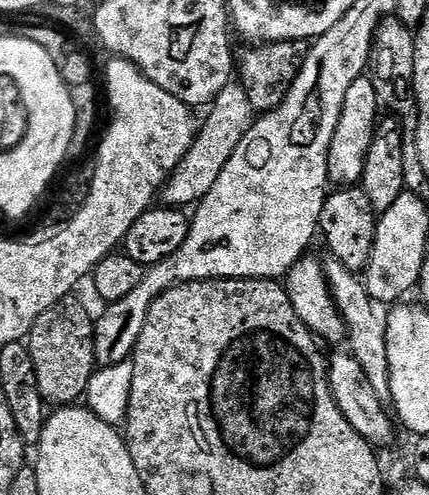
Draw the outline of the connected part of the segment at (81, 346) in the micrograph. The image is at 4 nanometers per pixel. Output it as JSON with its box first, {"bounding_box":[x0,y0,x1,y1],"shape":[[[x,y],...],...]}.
{"bounding_box":[25,308,93,408],"shape":[[[52,308],[41,312],[25,342],[27,354],[31,357],[30,373],[35,379],[36,391],[51,408],[78,403],[84,397],[87,381],[93,373],[93,358],[90,354],[93,314],[91,316],[87,310],[59,309]]]}

